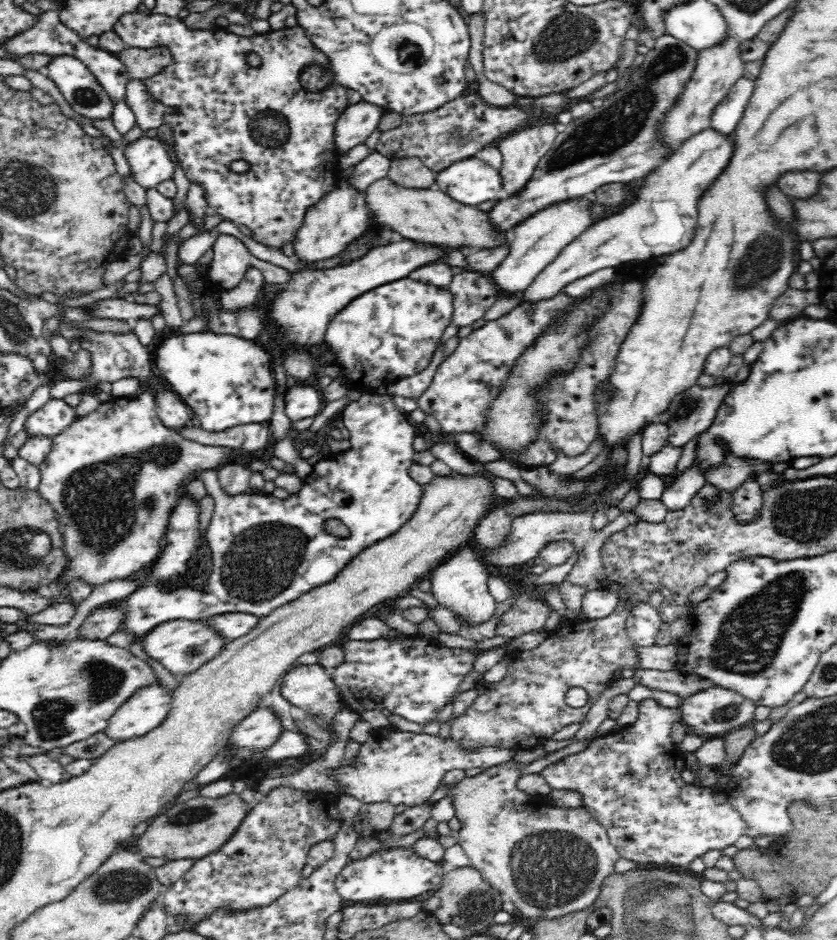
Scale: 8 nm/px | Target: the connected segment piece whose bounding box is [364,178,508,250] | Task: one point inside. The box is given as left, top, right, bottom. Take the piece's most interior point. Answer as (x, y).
(437, 219)

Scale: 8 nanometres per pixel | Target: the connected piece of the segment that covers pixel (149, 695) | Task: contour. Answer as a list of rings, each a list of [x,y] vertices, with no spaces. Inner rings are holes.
[[[160,682],[138,688],[110,717],[105,733],[118,743],[148,734],[167,717],[171,694]]]

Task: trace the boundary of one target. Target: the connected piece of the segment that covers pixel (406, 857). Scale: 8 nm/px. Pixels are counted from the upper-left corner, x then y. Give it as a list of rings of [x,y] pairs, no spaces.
[[[387,849],[381,854],[374,853],[365,859],[349,862],[336,875],[336,891],[347,903],[381,902],[382,900],[416,900],[432,890],[439,890],[444,869],[438,863],[424,860],[408,849]]]

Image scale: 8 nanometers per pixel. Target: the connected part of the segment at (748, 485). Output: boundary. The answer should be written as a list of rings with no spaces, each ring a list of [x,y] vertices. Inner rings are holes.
[[[755,475],[748,476],[733,492],[732,512],[738,520],[752,520],[762,506],[762,488]]]

